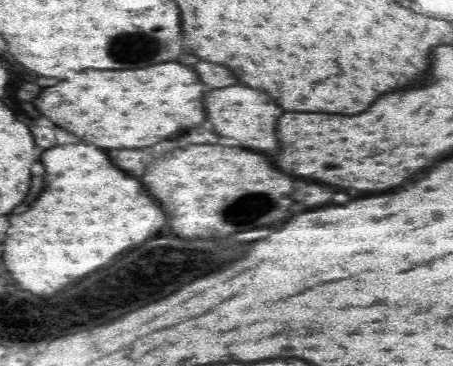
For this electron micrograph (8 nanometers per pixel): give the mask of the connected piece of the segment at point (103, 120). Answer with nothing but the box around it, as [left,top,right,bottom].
[33,62,205,148]

